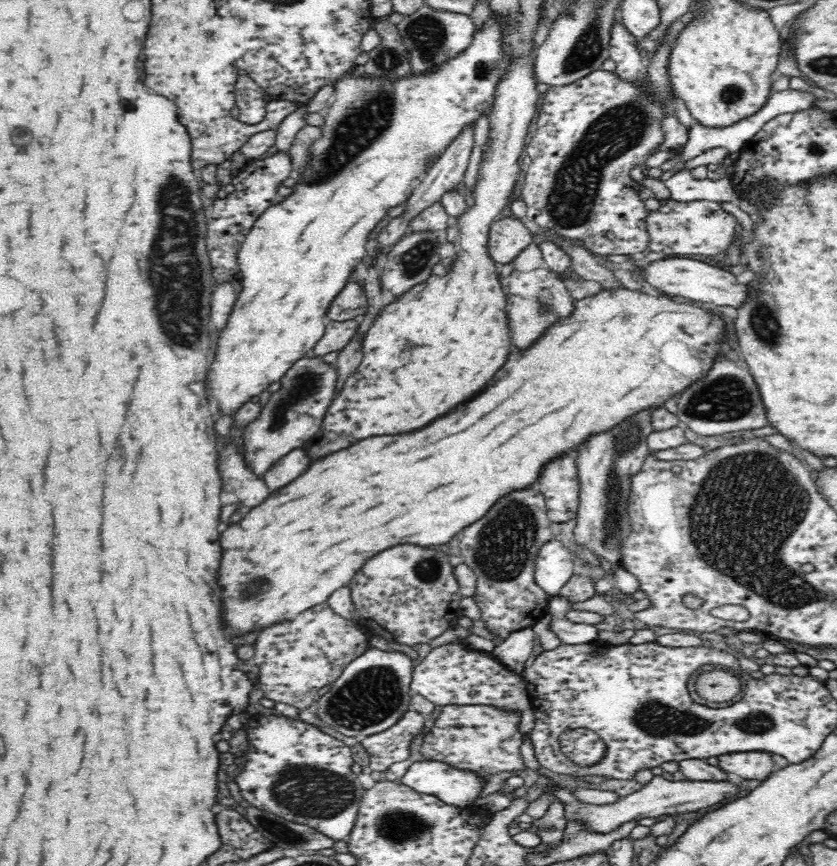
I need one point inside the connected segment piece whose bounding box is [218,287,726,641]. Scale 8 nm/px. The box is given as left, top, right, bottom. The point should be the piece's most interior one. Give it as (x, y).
(620, 351)

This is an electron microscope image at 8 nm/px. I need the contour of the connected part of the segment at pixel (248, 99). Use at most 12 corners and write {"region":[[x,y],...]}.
{"region":[[239,76],[237,119],[255,125],[266,116],[264,90]]}

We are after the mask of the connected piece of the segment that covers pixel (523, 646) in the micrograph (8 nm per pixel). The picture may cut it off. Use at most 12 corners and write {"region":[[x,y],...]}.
{"region":[[532,628],[514,631],[491,652],[511,674],[524,680],[532,654]]}

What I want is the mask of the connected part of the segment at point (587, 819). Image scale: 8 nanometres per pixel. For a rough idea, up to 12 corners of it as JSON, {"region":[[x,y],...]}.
{"region":[[662,775],[618,802],[557,794],[566,819],[610,833],[630,820],[676,816],[738,795],[737,782]]}

